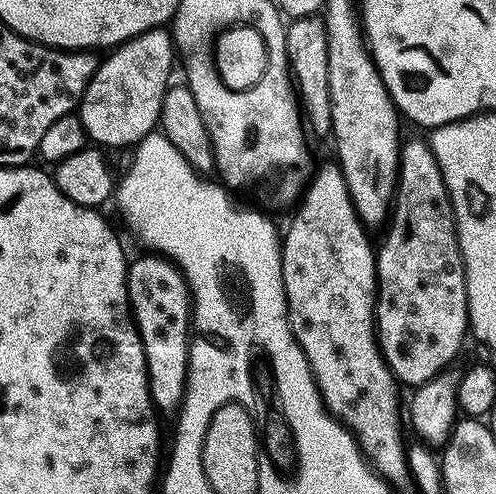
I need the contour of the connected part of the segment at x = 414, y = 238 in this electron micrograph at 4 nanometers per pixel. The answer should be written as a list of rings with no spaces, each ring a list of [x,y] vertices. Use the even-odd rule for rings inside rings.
[[[407,140],[402,146],[401,173],[386,238],[377,246],[378,259],[378,345],[386,365],[403,386],[417,387],[436,379],[462,353],[470,328],[470,304],[466,286],[466,268],[458,238],[452,199],[436,163],[429,140]]]

